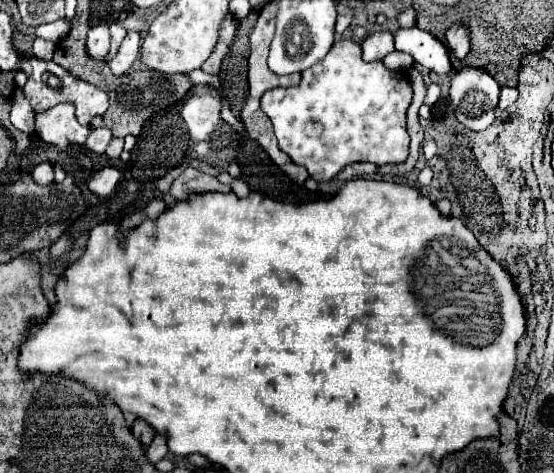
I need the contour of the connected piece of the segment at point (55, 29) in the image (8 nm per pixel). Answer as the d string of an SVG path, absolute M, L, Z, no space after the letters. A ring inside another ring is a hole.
M58 20L58 22L52 22L52 24L42 24L36 28L36 36L42 38L42 40L50 40L50 42L60 42L62 38L66 38L70 32L68 24L64 20Z

